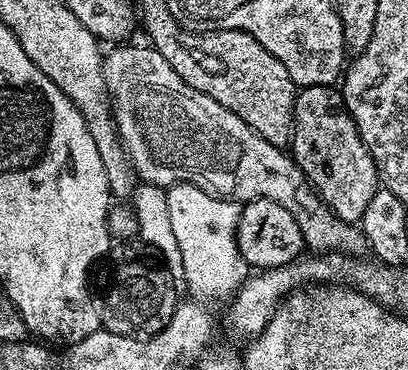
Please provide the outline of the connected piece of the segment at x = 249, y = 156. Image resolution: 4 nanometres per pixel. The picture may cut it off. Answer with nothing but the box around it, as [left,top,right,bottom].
[104,45,367,257]

